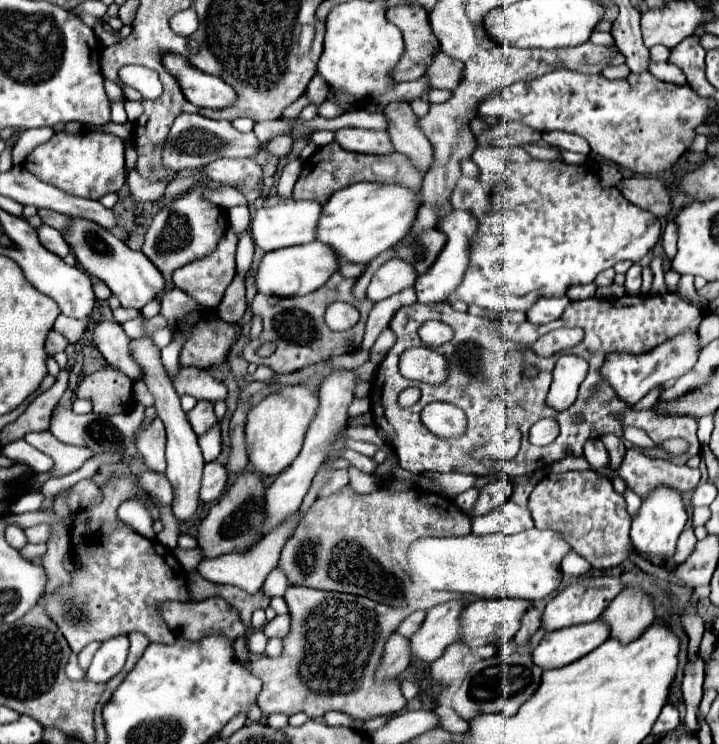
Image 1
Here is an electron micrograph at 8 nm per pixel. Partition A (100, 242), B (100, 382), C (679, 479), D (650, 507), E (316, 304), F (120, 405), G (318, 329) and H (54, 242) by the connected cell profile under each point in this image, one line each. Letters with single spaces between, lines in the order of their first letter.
A
B F
C
D
E G
H

